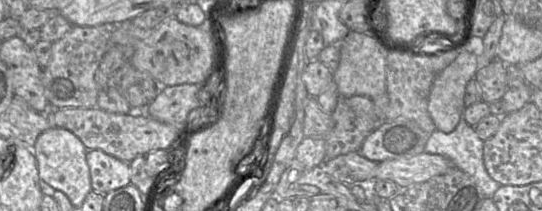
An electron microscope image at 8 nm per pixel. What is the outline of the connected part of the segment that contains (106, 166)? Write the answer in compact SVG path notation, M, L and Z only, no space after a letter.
M87 150L86 161L90 171L91 188L106 194L131 184L129 163L101 150Z

